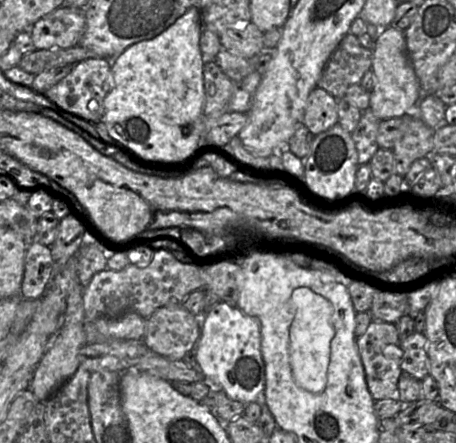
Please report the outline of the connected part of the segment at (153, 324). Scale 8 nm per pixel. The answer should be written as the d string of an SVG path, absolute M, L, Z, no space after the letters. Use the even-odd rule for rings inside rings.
M182 304L162 306L146 319L144 343L154 352L183 359L200 337L195 315Z

